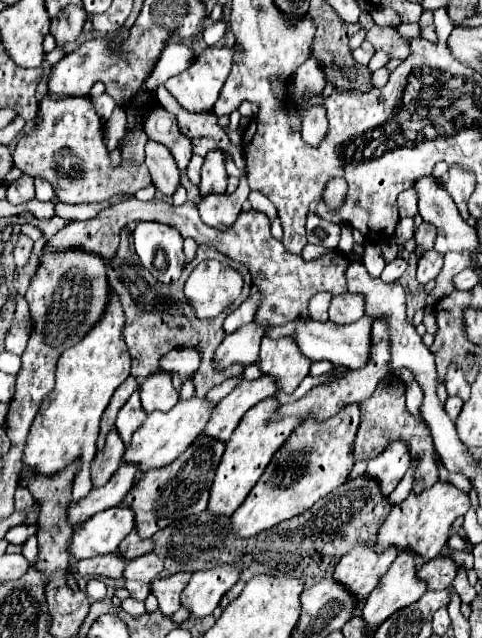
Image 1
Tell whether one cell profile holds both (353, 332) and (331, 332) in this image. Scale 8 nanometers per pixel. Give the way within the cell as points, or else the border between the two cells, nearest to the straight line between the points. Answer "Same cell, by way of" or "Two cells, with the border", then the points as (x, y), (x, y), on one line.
Same cell, by way of (342, 336)

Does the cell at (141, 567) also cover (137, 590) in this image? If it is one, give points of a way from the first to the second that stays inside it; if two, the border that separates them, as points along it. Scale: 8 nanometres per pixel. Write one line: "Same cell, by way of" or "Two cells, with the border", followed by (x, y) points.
Two cells, with the border (124, 578), (127, 578), (128, 580), (135, 580), (139, 583), (150, 586)

